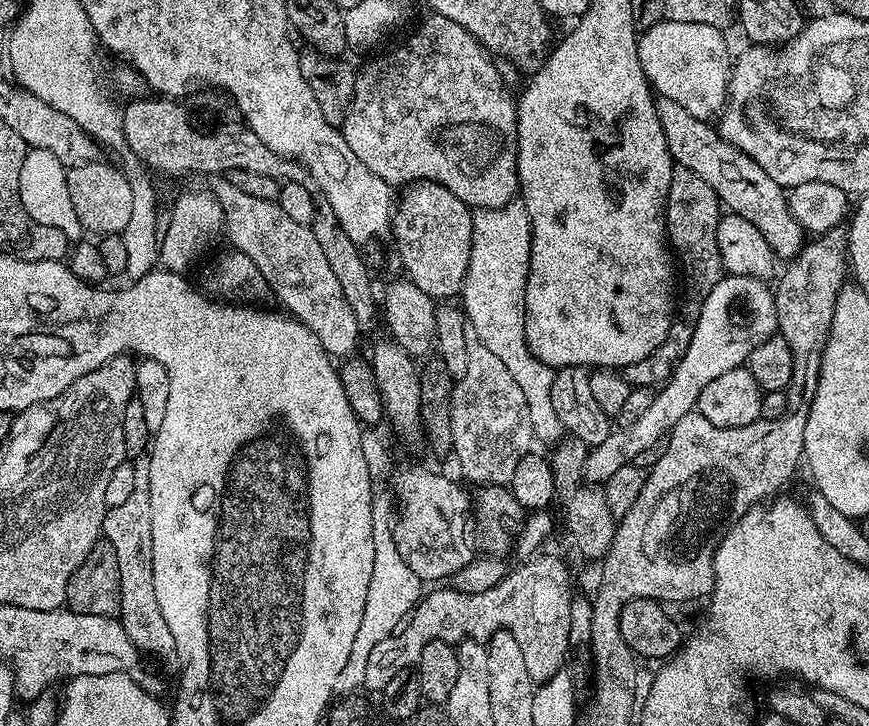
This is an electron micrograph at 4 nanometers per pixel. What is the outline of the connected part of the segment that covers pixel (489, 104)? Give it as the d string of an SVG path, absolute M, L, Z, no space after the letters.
M428 14L428 17L421 22L417 32L410 33L397 48L382 53L377 60L370 61L364 69L361 67L357 71L354 98L342 125L346 146L350 146L350 150L354 150L354 154L361 160L362 166L366 166L366 170L378 174L378 178L382 178L382 182L387 184L409 186L417 181L438 183L446 190L450 190L450 193L454 194L454 198L462 198L462 202L473 210L505 208L511 200L517 199L518 196L518 181L516 179L516 163L518 162L517 101L504 89L504 80L492 63L494 63L493 57L465 28L458 26L458 22L450 22L450 18Z

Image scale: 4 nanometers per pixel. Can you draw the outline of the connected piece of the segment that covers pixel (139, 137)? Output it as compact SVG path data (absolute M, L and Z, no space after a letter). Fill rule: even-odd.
M132 98L128 105L123 105L120 113L122 130L128 143L128 152L136 155L144 165L153 173L169 172L172 176L178 176L182 172L216 172L212 174L225 174L230 170L248 170L256 174L262 174L266 179L279 182L298 182L307 185L310 177L303 164L297 160L287 160L286 157L278 155L258 134L241 130L241 132L199 132L196 128L188 125L188 116L184 113L183 103L172 98L152 98L156 100L140 100L144 98Z

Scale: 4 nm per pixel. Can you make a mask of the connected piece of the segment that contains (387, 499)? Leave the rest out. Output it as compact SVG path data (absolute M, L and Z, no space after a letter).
M380 482L372 485L372 537L374 538L374 574L370 574L370 590L366 590L366 610L362 610L362 622L358 625L358 638L354 638L354 650L346 658L344 676L352 684L363 685L366 674L366 660L370 650L392 635L408 619L414 605L422 595L422 581L410 566L406 566L398 546L394 546L392 525L394 523L394 497Z

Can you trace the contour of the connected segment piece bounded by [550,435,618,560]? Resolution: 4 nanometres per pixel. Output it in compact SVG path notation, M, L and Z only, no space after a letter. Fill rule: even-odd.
M565 435L551 449L550 463L558 504L564 507L564 524L572 535L573 546L582 555L588 557L586 559L600 560L610 550L610 542L616 533L618 520L610 514L610 506L606 506L606 494L603 487L593 486L584 479L584 463L589 451L590 445L582 442L582 438Z

